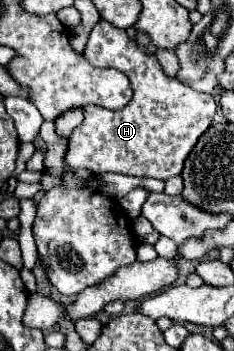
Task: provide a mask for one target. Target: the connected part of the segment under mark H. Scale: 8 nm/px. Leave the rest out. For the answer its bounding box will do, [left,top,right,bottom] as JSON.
[65,19,217,181]

